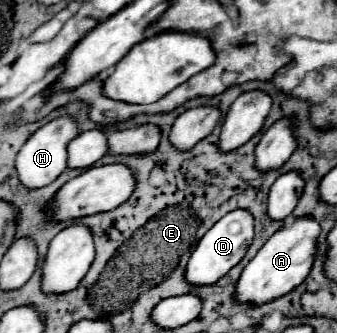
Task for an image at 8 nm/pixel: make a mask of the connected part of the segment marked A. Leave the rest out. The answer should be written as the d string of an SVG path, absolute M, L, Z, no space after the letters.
M303 215L293 219L289 225L281 227L275 235L271 235L267 243L259 249L259 253L243 269L241 279L237 283L237 299L243 303L259 305L259 303L277 299L289 293L291 289L295 289L299 283L303 283L317 255L319 233L321 233L319 221L313 219L311 215Z

